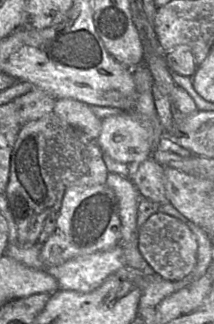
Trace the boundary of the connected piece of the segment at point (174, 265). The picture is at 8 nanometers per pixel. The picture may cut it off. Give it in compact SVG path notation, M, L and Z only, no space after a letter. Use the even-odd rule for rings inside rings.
M161 212L152 214L139 229L139 250L152 270L169 281L184 279L197 264L197 242L190 228Z

